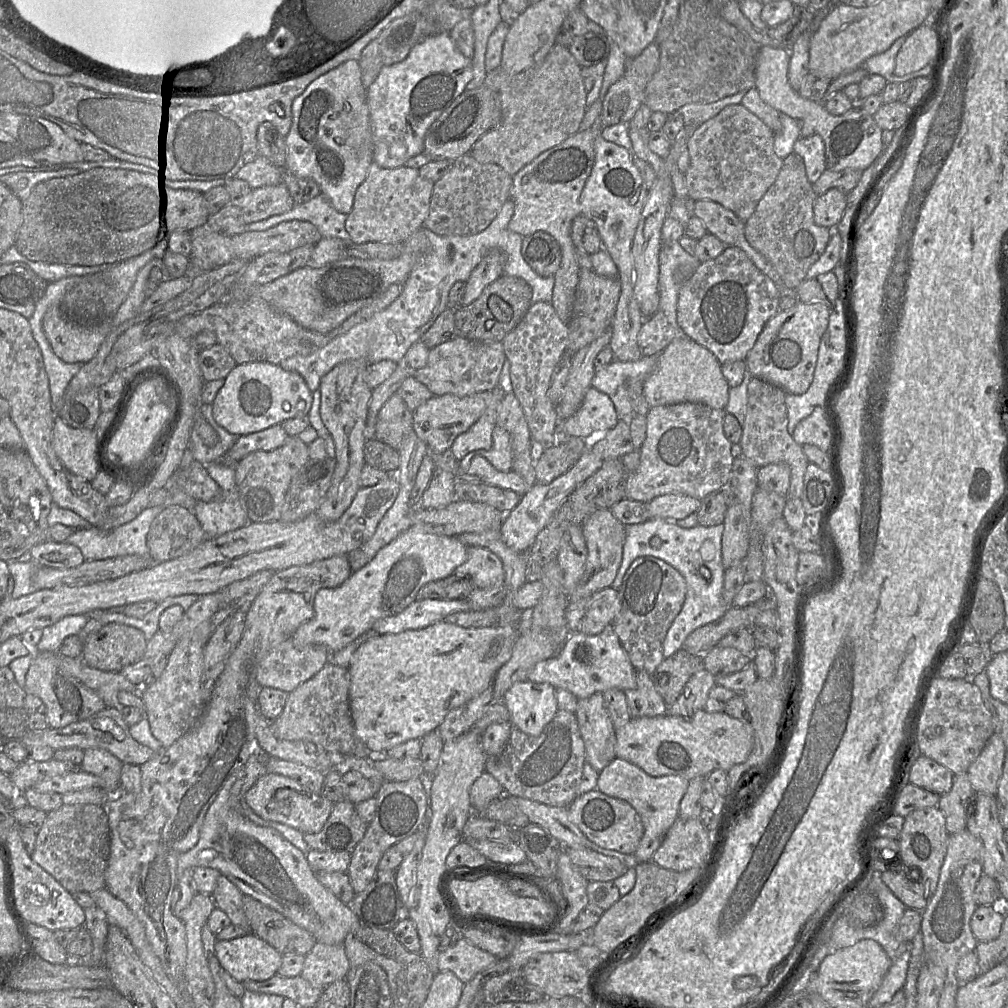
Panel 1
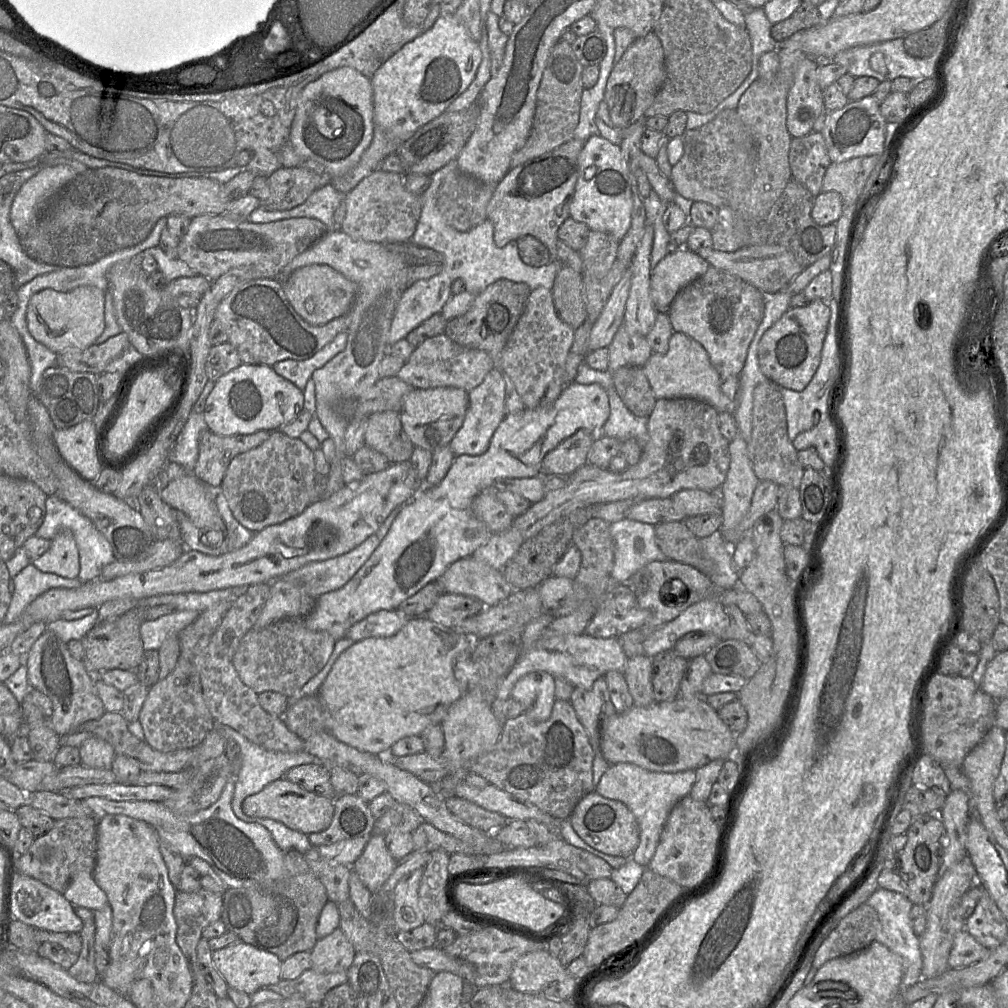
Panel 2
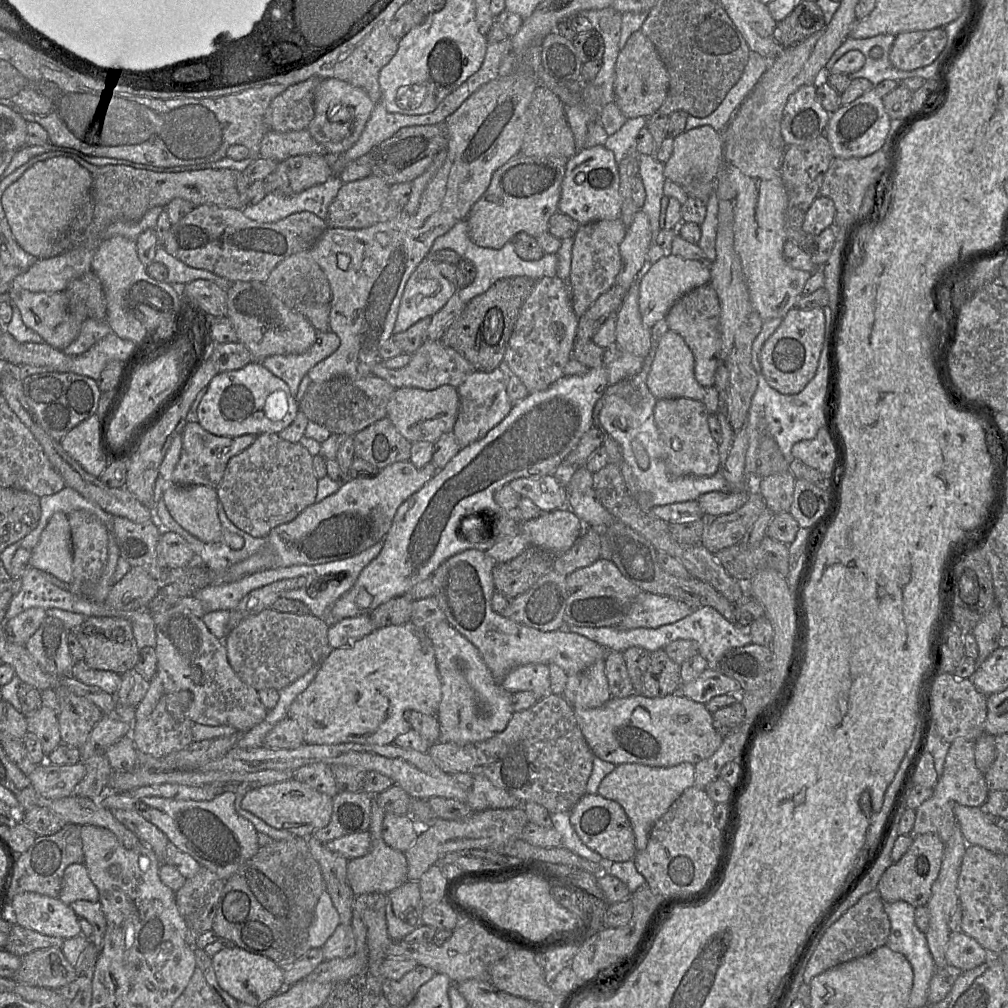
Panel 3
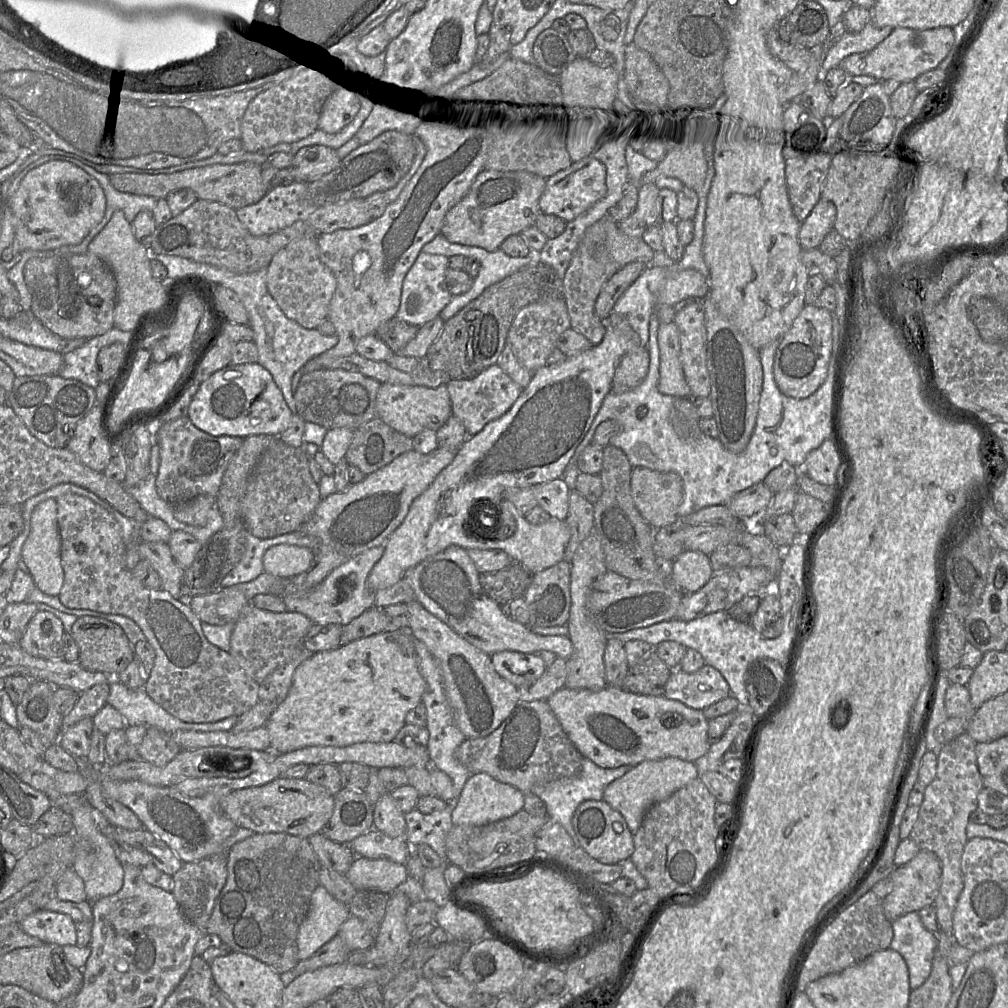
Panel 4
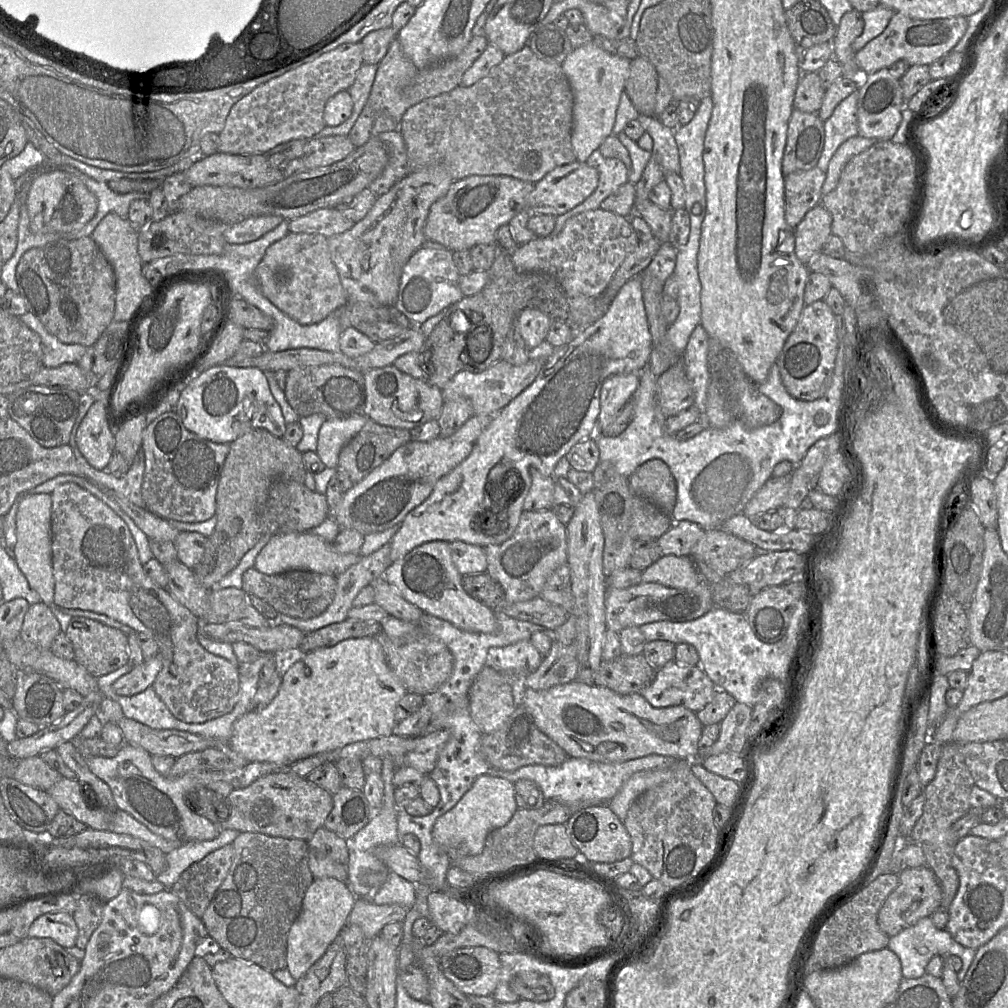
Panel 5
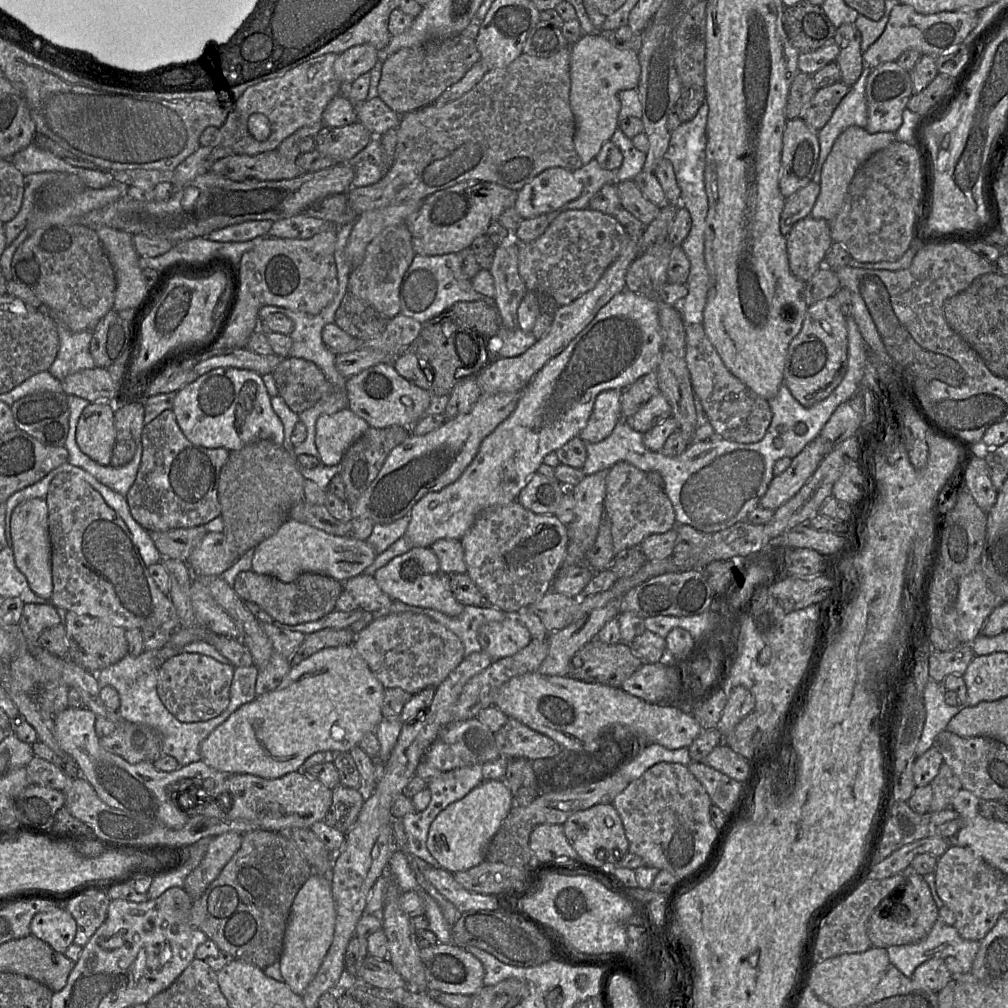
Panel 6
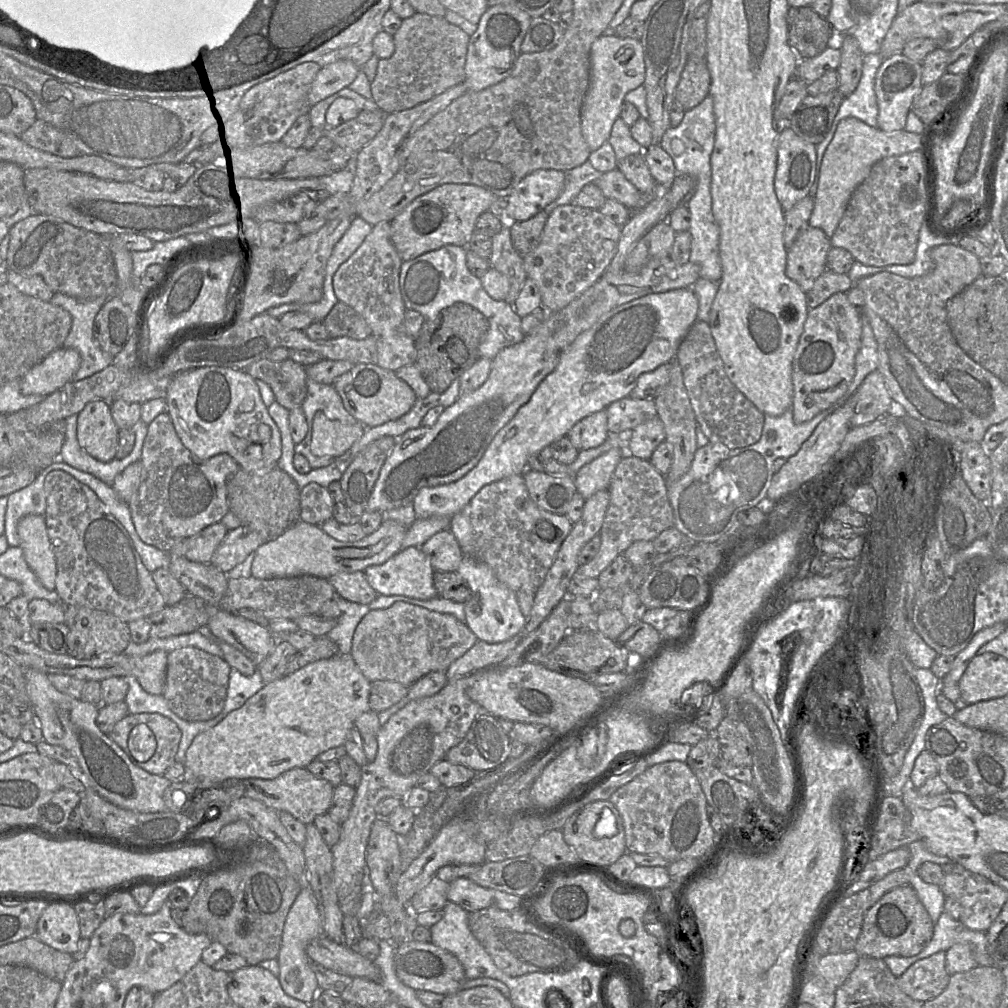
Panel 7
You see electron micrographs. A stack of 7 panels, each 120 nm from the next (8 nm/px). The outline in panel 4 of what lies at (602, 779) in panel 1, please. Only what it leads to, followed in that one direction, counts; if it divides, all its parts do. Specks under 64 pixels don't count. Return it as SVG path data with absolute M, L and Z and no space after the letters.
M678 757L645 760L632 767L622 777L611 782L604 790L603 800L622 814L634 835L646 812L654 803L667 799L675 791L698 777L698 769L692 761Z

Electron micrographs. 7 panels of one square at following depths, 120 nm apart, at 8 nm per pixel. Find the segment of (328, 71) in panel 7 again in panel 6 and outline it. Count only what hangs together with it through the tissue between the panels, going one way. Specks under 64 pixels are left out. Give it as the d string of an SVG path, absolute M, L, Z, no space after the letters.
M372 45L354 46L341 53L334 70L343 85L350 85L359 76L369 72L381 58L381 53Z

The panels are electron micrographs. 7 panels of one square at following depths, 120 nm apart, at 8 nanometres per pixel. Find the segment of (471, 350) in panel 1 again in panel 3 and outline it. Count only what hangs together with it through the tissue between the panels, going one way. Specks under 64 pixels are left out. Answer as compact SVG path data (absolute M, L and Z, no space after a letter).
M439 339L425 340L421 346L411 354L410 362L400 369L390 369L379 361L371 374L387 381L395 389L418 388L433 390L442 385L458 387L465 379L475 372L473 365L458 352L442 344Z

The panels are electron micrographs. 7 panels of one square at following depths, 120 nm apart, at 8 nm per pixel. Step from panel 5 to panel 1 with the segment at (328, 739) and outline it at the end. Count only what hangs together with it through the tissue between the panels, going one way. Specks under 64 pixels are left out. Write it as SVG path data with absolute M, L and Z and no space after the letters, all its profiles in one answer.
M440 620L423 629L370 637L353 653L347 666L355 734L374 756L384 755L386 750L411 739L422 739L436 730L451 710L492 685L498 670L511 658L518 634L519 629L514 624L464 628Z

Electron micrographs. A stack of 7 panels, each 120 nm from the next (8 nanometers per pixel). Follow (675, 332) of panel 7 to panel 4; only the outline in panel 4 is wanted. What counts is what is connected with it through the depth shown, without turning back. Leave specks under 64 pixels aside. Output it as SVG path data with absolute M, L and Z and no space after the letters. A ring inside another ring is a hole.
M674 264L673 266L664 266L664 267L658 267L658 266L651 266L651 265L647 265L647 268L642 272L642 274L635 280L635 282L633 282L633 284L625 291L625 293L620 297L620 299L616 302L612 312L610 313L610 315L606 318L605 323L606 323L606 333L605 336L603 338L603 340L596 345L593 345L590 349L580 352L578 354L573 354L573 355L567 355L567 358L560 362L560 363L556 363L553 365L545 365L544 367L536 370L535 372L533 372L532 378L530 383L528 384L528 386L523 389L522 393L520 394L520 396L517 398L517 400L514 402L514 404L511 406L511 408L500 418L493 420L491 422L489 422L480 432L478 432L477 434L473 435L473 436L468 436L466 438L466 440L462 443L462 445L459 447L455 458L453 459L453 461L445 468L443 469L435 478L435 480L433 481L433 483L419 496L417 497L411 504L409 511L405 517L405 519L403 520L403 522L401 523L401 525L389 536L389 538L386 540L385 544L384 544L384 553L383 556L381 557L381 559L374 565L374 567L372 568L368 578L367 578L367 586L373 591L376 592L378 590L381 589L385 589L385 588L389 588L391 586L393 586L394 584L396 584L397 582L399 582L400 580L403 579L404 574L406 573L406 571L408 571L409 569L413 568L414 566L416 566L417 564L419 564L421 561L423 561L424 559L426 559L427 557L437 554L443 550L445 550L447 547L452 546L452 545L456 545L456 546L460 546L462 548L465 549L481 549L481 550L502 550L504 552L506 552L512 559L512 563L513 562L517 562L519 564L521 564L522 566L524 566L531 574L535 574L541 570L544 570L548 567L551 567L557 563L559 563L561 560L564 559L564 553L566 550L566 547L570 541L570 537L571 537L571 531L569 526L567 525L566 521L562 521L562 520L558 520L556 518L551 517L548 521L542 523L542 524L531 524L529 523L526 519L525 516L522 515L515 507L514 505L514 496L522 489L524 488L530 488L534 485L537 484L543 484L546 482L549 482L551 480L557 479L562 477L565 469L567 468L567 466L571 463L572 457L574 455L574 452L576 450L576 448L578 447L578 445L582 442L583 438L585 437L586 433L588 432L595 416L597 415L602 402L605 398L605 396L611 392L611 387L612 387L612 381L613 381L613 377L615 375L615 371L621 361L621 359L623 358L624 355L626 355L628 352L636 350L640 347L647 347L648 348L648 341L649 341L649 322L650 322L650 317L652 315L652 313L655 310L656 305L671 305L671 306L675 306L678 307L686 302L688 302L689 300L703 300L705 297L707 297L709 295L709 291L710 291L710 283L708 281L708 279L703 276L700 272L698 272L697 270L693 270L693 269L681 269L680 267L678 267L678 264ZM494 513L496 513L498 515L498 517L496 517L497 519L499 519L499 527L496 529L496 532L494 532L492 535L487 535L483 536L483 534L479 534L479 530L482 529L483 531L487 531L488 529L491 528L491 526L493 526L493 522L494 522Z

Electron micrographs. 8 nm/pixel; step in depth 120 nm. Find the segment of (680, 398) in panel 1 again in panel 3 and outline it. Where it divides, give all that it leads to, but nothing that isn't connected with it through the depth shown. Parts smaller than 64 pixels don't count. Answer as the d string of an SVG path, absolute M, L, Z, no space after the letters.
M669 329L659 341L656 355L647 377L648 388L657 399L689 398L703 401L706 388L696 380L694 368L693 352L681 335Z

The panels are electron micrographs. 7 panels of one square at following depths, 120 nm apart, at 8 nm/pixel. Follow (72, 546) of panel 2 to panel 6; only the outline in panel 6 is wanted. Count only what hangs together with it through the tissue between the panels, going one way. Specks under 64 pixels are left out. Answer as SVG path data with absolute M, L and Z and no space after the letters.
M32 498L16 506L11 517L11 536L17 568L24 574L35 594L50 600L53 592L52 550L46 499Z

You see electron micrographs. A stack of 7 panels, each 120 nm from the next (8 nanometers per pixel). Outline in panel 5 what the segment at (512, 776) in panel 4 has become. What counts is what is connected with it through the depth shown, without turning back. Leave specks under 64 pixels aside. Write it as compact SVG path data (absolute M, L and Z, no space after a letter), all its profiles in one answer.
M521 704L498 730L482 736L480 750L491 768L503 771L535 764L559 766L569 758L563 748L538 729L532 715Z

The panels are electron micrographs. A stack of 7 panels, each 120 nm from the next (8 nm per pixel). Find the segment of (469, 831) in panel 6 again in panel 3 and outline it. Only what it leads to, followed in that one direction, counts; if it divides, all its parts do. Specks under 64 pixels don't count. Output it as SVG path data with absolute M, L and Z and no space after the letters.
M472 775L473 784L469 789L467 805L474 812L488 809L507 809L519 807L522 802L501 788L494 786L483 775Z

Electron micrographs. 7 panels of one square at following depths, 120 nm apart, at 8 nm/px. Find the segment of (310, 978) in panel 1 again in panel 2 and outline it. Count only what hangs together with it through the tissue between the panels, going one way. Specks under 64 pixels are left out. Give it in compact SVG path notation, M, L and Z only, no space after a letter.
M337 928L326 937L318 939L310 954L314 971L332 974L347 971L356 951L343 931Z

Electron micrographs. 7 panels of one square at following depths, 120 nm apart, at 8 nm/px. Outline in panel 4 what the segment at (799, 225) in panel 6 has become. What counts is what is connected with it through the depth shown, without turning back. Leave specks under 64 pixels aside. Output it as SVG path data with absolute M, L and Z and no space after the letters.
M820 198L800 225L798 241L801 250L818 248L827 233L833 229L835 217L836 208L834 204Z

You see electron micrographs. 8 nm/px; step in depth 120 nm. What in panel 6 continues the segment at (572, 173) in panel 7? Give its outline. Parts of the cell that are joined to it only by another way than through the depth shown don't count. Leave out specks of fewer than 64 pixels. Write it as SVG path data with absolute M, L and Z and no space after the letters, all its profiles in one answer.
M594 158L588 164L581 168L572 171L575 179L580 181L583 185L581 195L573 201L570 201L557 210L546 214L549 224L560 213L566 210L585 209L588 207L591 198L606 184L618 183L618 170L603 169Z

